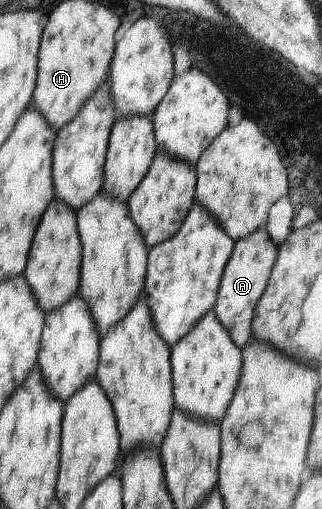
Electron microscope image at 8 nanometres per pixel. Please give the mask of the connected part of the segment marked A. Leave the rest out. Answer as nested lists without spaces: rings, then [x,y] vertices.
[[[268,229],[252,233],[242,240],[236,241],[236,246],[222,275],[222,285],[218,293],[218,303],[214,307],[215,315],[230,333],[233,341],[244,350],[254,337],[253,320],[259,300],[262,299],[270,283],[274,265],[278,260],[278,245],[271,239]]]

